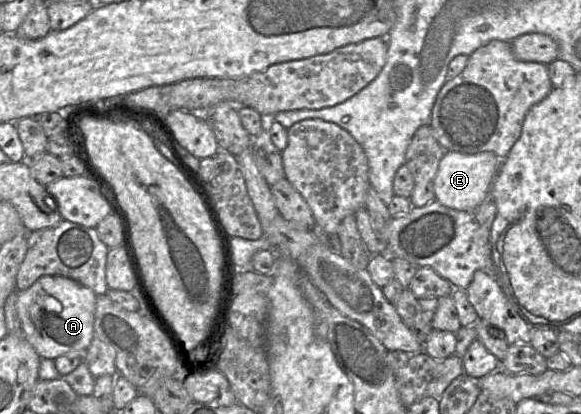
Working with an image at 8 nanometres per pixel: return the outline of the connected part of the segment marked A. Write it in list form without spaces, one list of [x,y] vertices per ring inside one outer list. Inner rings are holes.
[[[45,275],[28,289],[17,292],[16,307],[24,338],[41,358],[55,360],[69,352],[85,352],[88,349],[94,338],[97,295],[93,290],[67,277]]]

